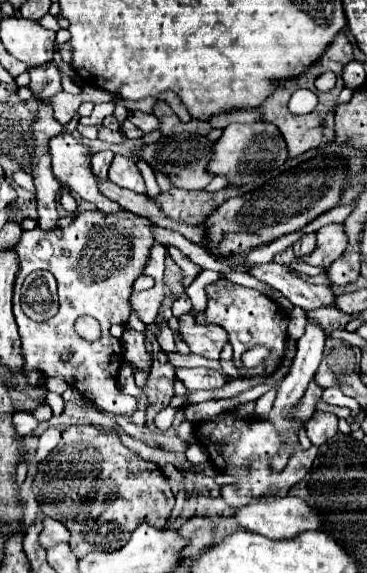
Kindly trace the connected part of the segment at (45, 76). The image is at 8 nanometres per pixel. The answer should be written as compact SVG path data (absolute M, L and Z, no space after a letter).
M51 61L47 65L37 65L28 69L30 76L29 89L33 91L33 97L43 101L45 97L53 97L61 91L61 79L57 73L57 65Z

